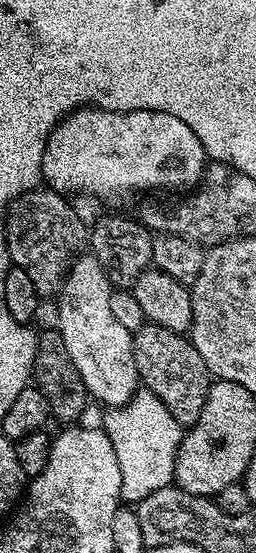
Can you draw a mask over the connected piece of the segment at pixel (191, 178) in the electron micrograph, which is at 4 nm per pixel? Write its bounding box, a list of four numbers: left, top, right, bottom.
[41,106,208,196]

